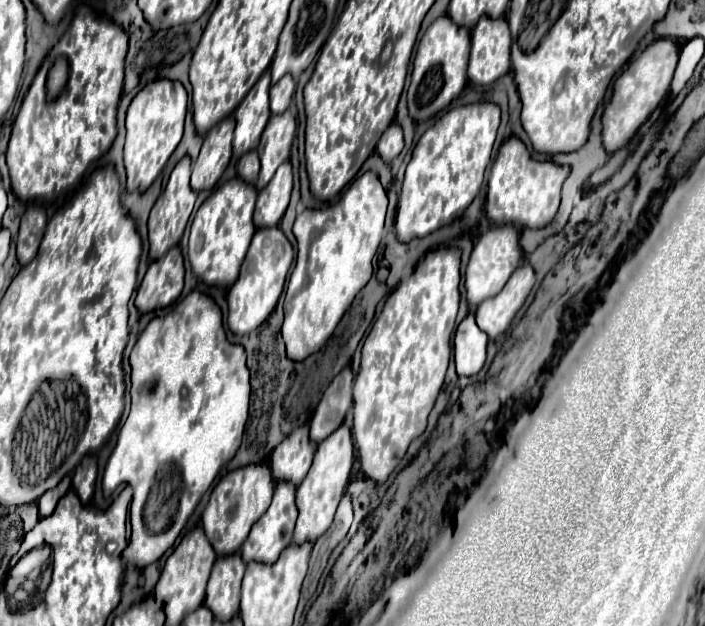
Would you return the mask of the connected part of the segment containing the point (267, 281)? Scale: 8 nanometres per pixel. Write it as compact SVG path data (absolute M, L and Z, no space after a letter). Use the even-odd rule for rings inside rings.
M263 228L255 232L247 258L243 262L239 280L231 286L227 294L227 302L229 302L227 322L233 334L239 334L239 336L249 334L269 318L269 314L275 310L277 300L283 292L283 284L291 268L291 262L293 262L293 248L279 228Z

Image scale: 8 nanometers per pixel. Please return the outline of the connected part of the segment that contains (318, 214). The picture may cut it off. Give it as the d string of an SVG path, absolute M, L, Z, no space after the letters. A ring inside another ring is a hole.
M365 172L355 178L353 184L343 192L341 200L325 210L305 210L297 216L293 234L297 238L297 260L289 278L287 294L285 294L285 322L283 322L283 340L287 346L287 358L293 362L301 362L307 356L319 352L327 340L333 336L339 320L353 304L359 290L369 282L373 274L373 256L377 254L383 224L387 212L387 194L381 186L375 172Z

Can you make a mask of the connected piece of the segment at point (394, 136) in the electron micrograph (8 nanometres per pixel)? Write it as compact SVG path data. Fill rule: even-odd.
M393 122L391 128L387 128L387 132L381 136L377 144L377 152L385 164L391 164L401 150L403 150L403 132L401 132L401 126Z

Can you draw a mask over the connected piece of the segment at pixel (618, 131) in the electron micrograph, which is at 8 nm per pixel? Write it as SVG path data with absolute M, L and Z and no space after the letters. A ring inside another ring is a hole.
M655 40L647 50L641 52L639 58L631 60L627 70L615 80L615 100L611 96L609 104L603 112L603 148L613 154L627 146L627 142L635 136L635 132L641 128L641 124L651 116L651 112L659 106L659 102L669 92L669 84L673 80L673 72L679 60L679 46L675 40Z

